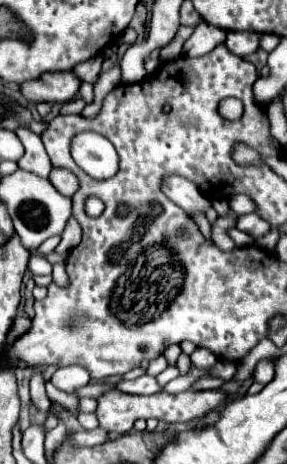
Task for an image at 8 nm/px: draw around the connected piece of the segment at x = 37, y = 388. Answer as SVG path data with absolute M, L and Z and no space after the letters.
M33 372L29 388L31 388L31 400L33 400L33 404L35 404L39 410L47 412L51 400L49 400L47 394L45 394L45 380L43 380L41 372Z

